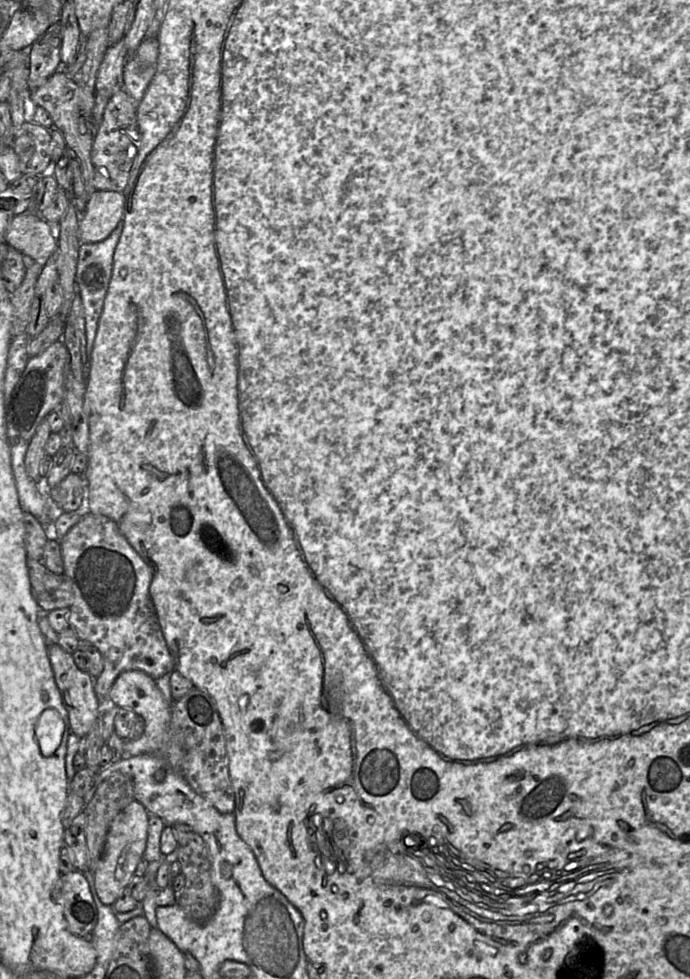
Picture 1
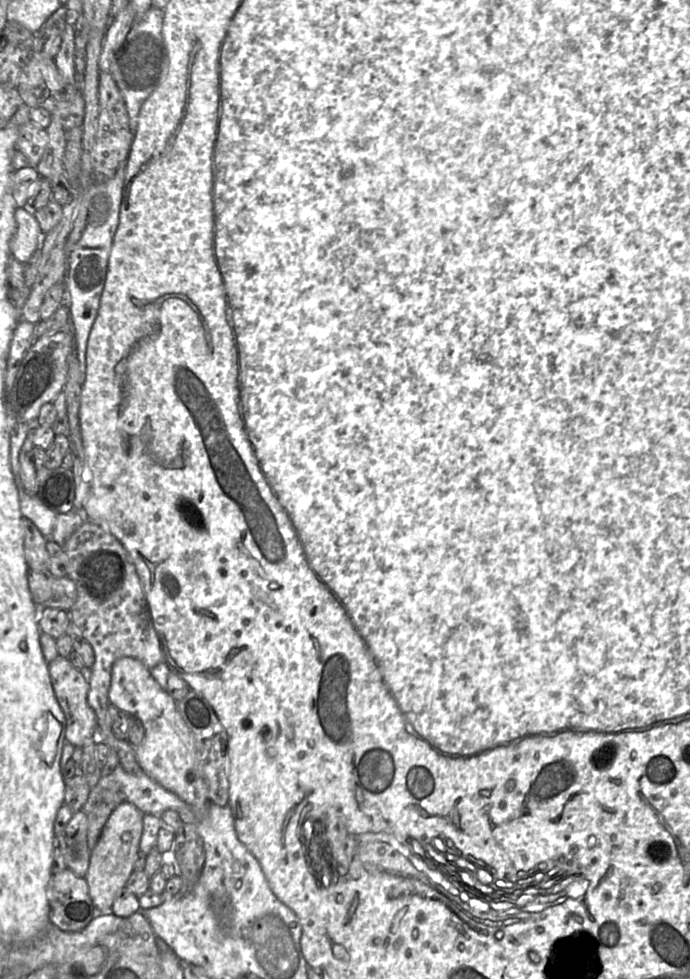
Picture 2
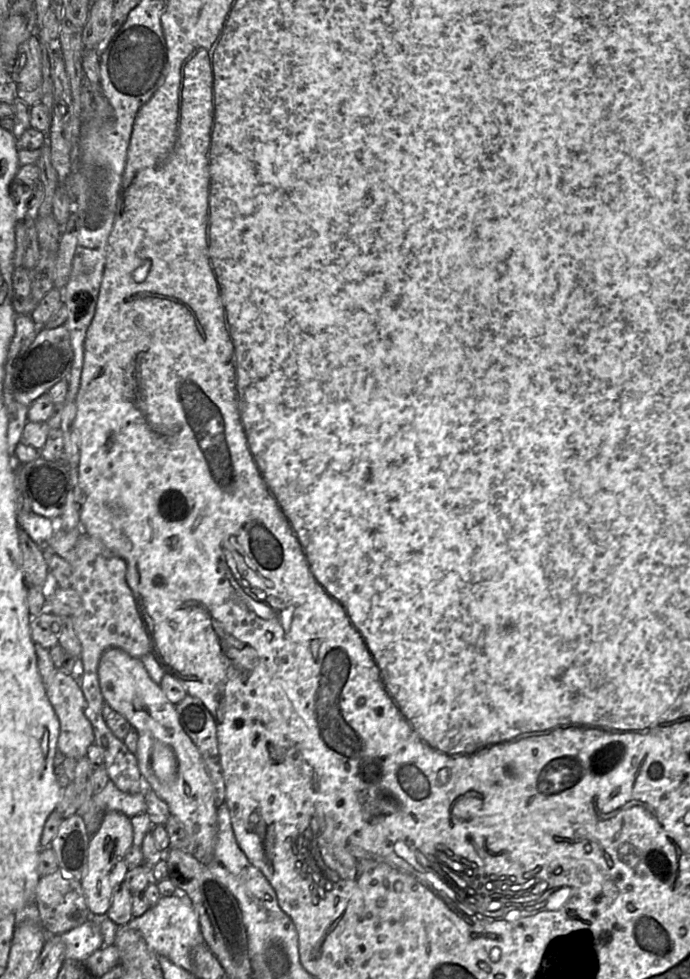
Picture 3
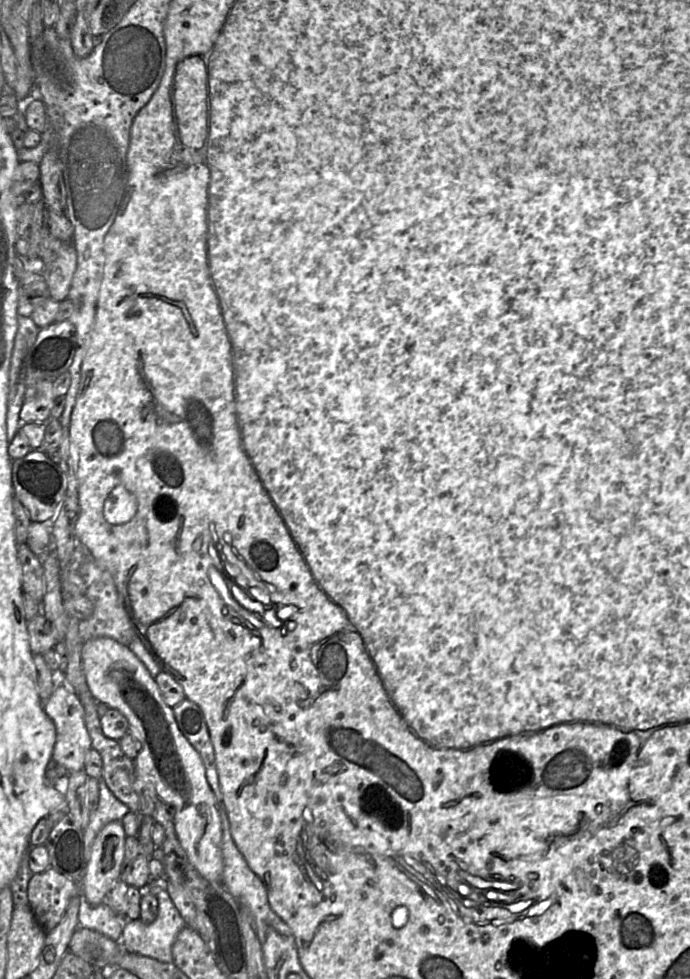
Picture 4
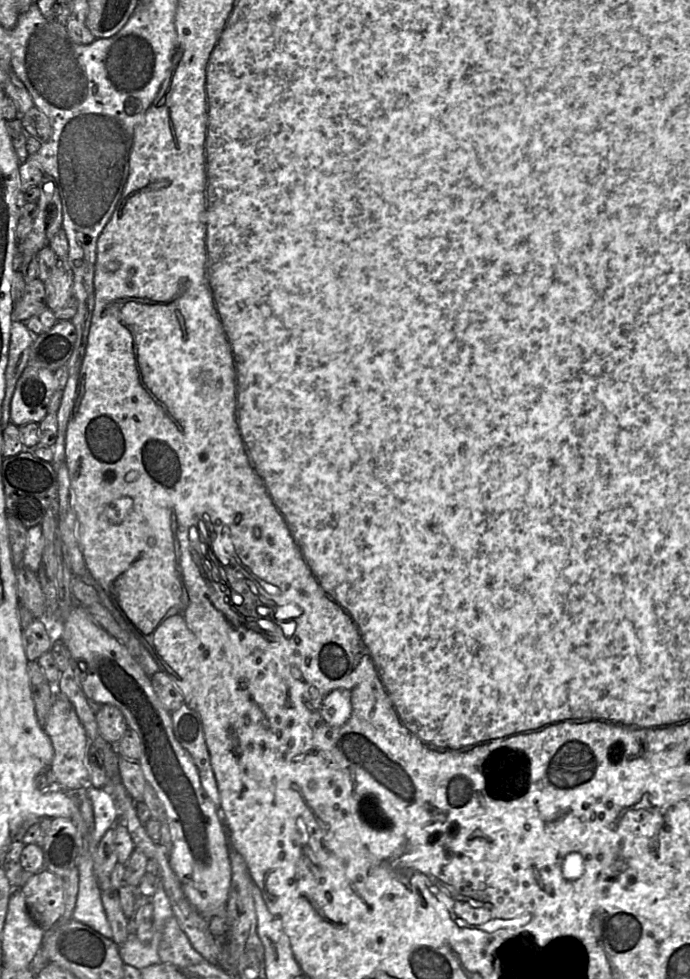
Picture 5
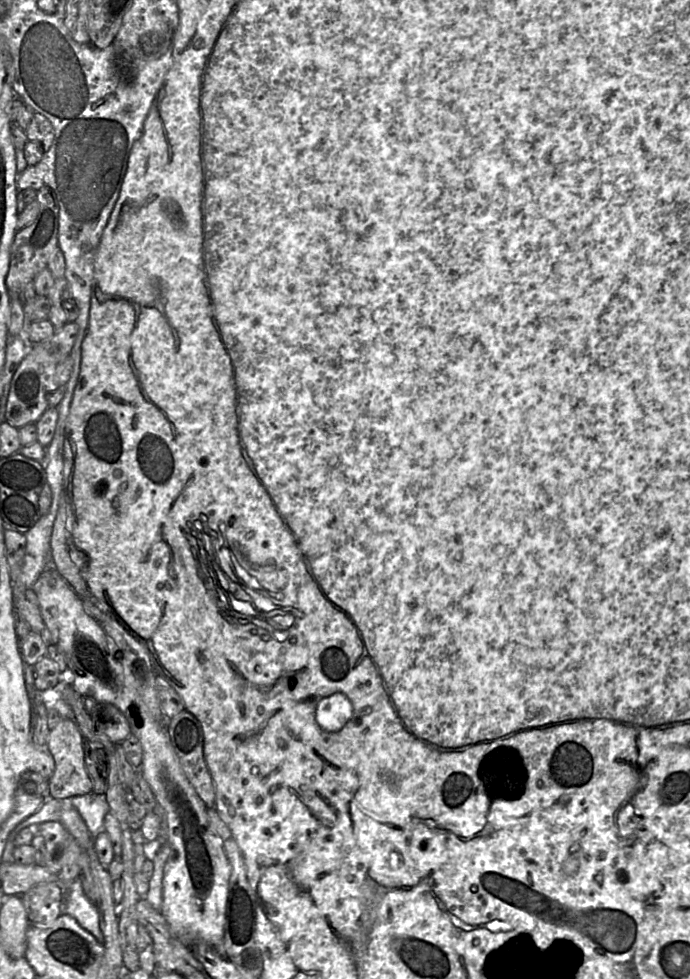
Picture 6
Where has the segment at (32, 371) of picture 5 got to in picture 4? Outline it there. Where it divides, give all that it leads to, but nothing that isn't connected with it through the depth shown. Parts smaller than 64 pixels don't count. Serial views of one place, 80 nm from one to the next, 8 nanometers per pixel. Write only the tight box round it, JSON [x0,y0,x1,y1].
[19,381,54,423]

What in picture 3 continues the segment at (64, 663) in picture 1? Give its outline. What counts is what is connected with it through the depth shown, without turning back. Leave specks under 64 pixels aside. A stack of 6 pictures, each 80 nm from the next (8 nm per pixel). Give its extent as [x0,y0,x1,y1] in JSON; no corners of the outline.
[46,668,94,760]

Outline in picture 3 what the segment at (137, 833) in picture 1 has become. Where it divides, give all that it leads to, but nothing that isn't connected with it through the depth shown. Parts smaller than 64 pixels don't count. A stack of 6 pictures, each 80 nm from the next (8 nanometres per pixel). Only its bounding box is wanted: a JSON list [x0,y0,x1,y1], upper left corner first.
[80,812,133,914]

